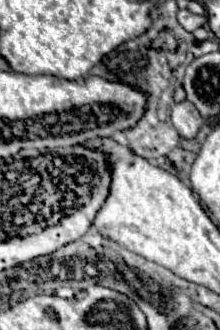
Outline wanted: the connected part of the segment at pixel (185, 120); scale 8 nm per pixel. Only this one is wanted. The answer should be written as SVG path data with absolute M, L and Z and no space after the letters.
M182 101L172 107L172 125L180 133L180 137L194 139L202 129L204 119L202 115L198 115L198 109L190 101Z

